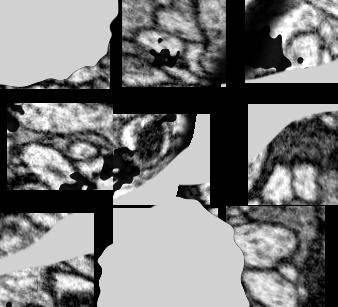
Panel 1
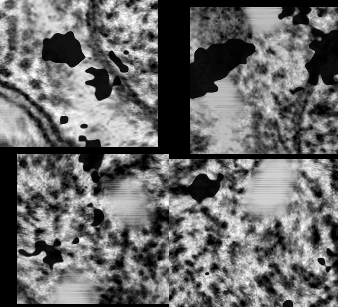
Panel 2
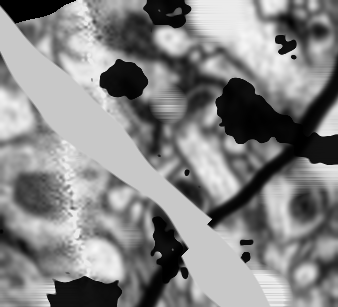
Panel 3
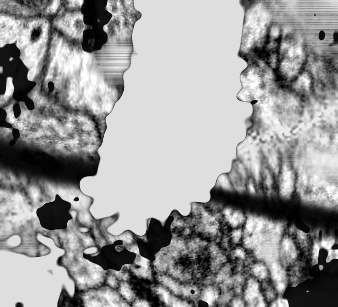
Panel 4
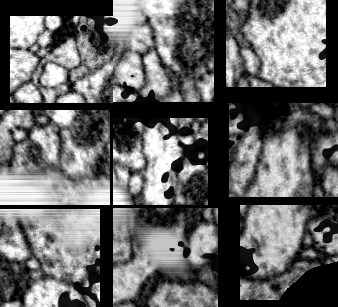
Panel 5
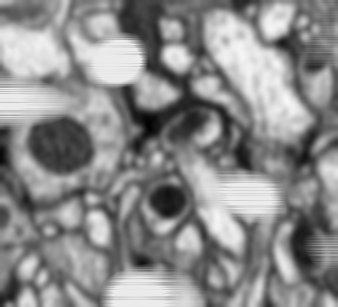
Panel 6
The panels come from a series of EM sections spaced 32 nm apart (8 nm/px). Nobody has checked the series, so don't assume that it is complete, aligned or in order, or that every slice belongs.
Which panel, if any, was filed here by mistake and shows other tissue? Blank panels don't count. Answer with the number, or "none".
2

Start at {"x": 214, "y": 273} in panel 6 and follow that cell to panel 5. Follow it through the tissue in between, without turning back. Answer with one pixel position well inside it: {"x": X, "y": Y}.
{"x": 139, "y": 41}

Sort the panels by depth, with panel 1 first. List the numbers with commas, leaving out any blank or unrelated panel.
1, 6, 3, 4, 5

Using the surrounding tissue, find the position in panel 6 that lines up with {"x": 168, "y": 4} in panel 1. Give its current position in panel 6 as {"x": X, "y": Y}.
{"x": 53, "y": 227}

